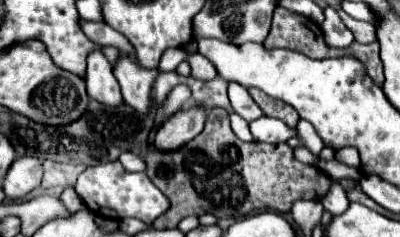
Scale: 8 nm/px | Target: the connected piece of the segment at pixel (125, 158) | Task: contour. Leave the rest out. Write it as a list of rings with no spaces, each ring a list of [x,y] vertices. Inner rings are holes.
[[[122,153],[120,155],[120,163],[124,165],[126,171],[144,171],[146,169],[144,161],[138,155],[134,155],[134,153]]]

